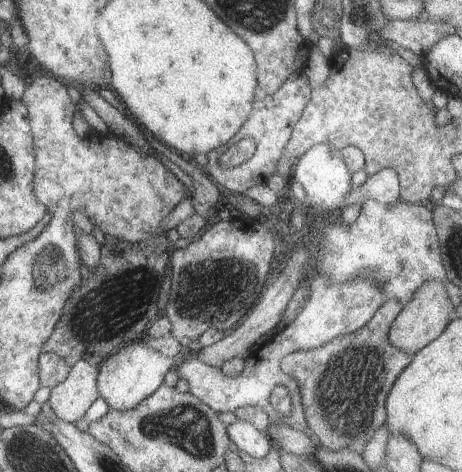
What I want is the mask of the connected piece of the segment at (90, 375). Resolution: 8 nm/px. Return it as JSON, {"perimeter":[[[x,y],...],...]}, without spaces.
{"perimeter":[[[82,359],[76,362],[66,380],[51,389],[49,403],[56,417],[67,423],[84,419],[88,408],[99,397],[97,376],[99,367]]]}

